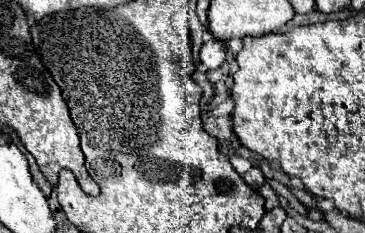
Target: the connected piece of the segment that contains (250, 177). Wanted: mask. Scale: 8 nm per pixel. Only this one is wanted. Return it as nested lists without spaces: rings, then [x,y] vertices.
[[[256,166],[244,174],[244,180],[246,180],[254,190],[258,190],[262,184],[266,184],[264,174],[262,174],[262,172],[260,172],[260,168],[256,168]]]

